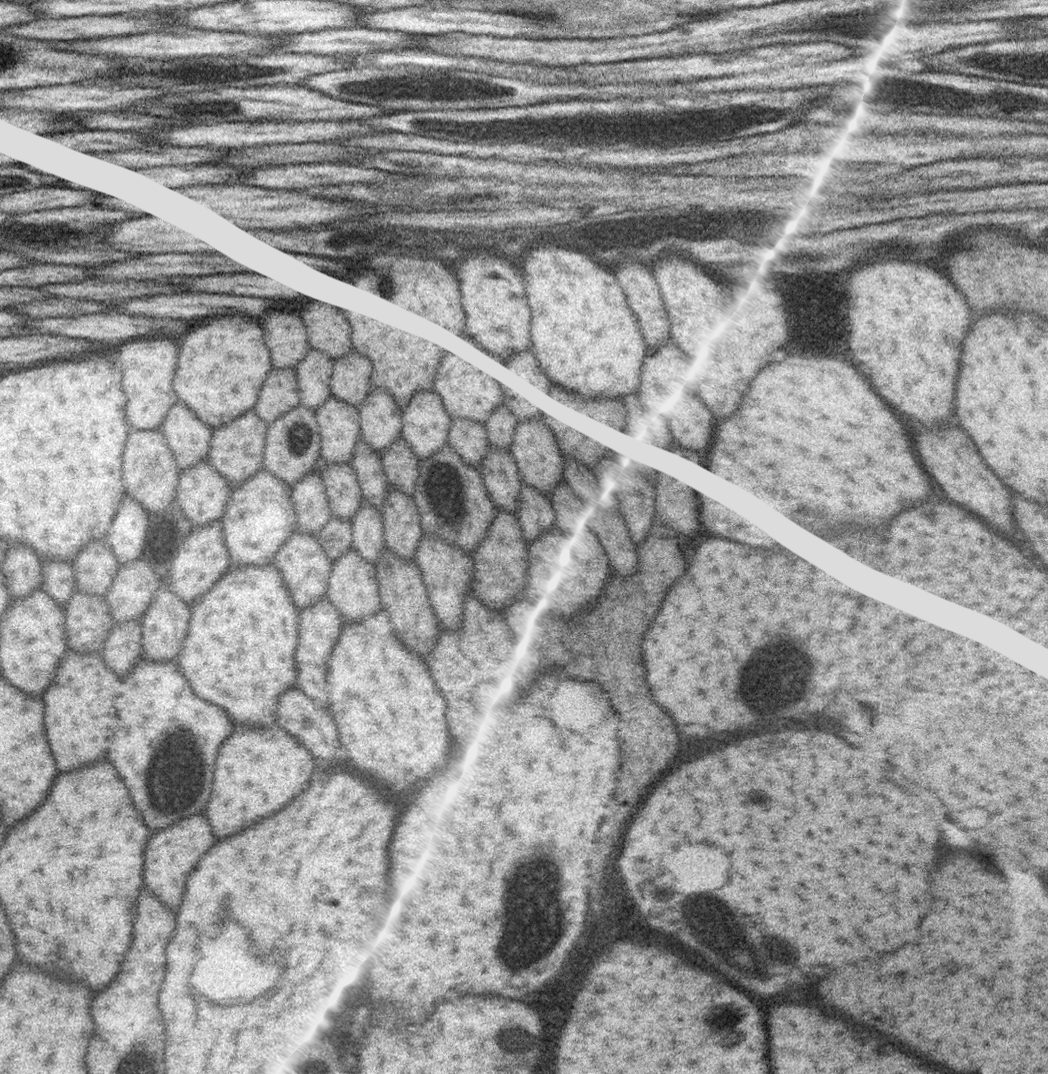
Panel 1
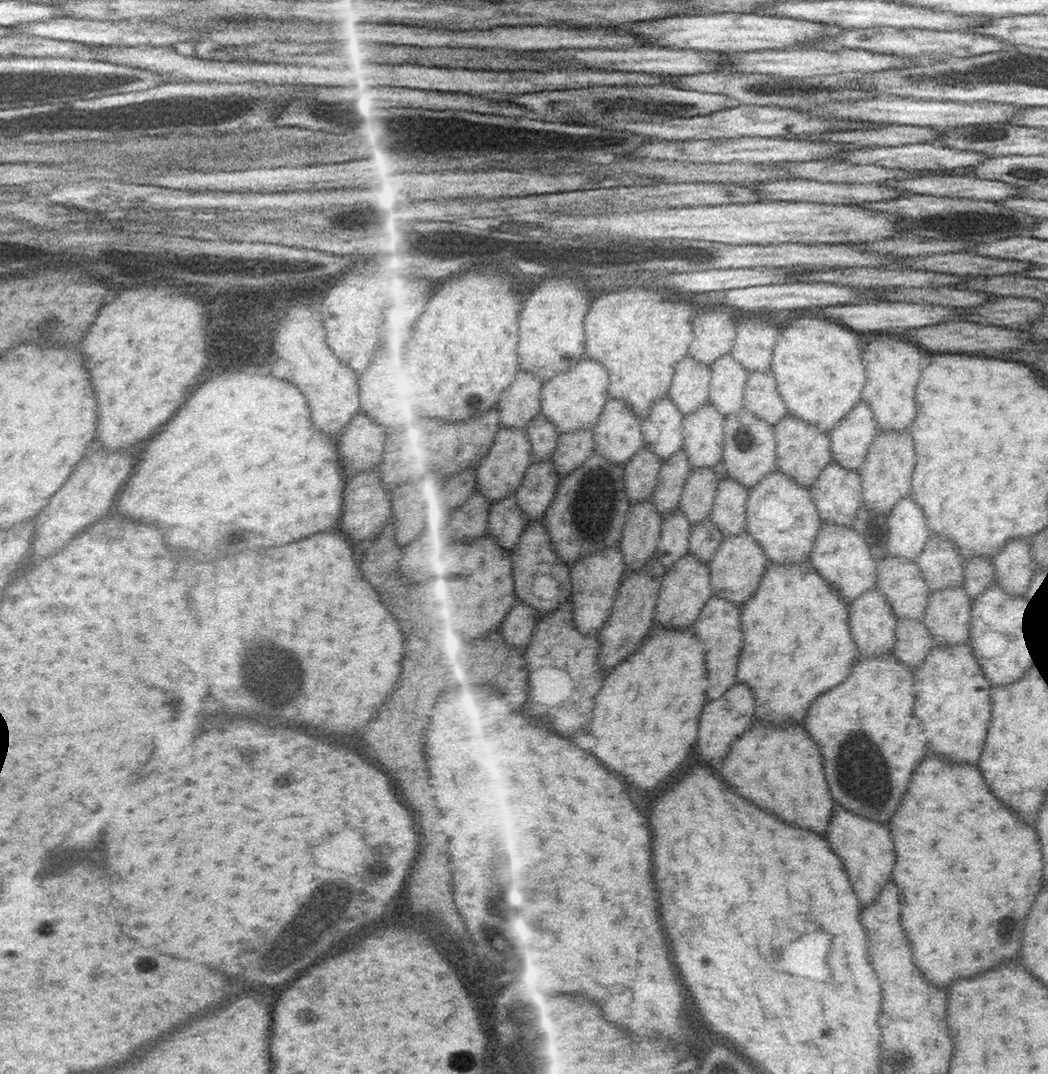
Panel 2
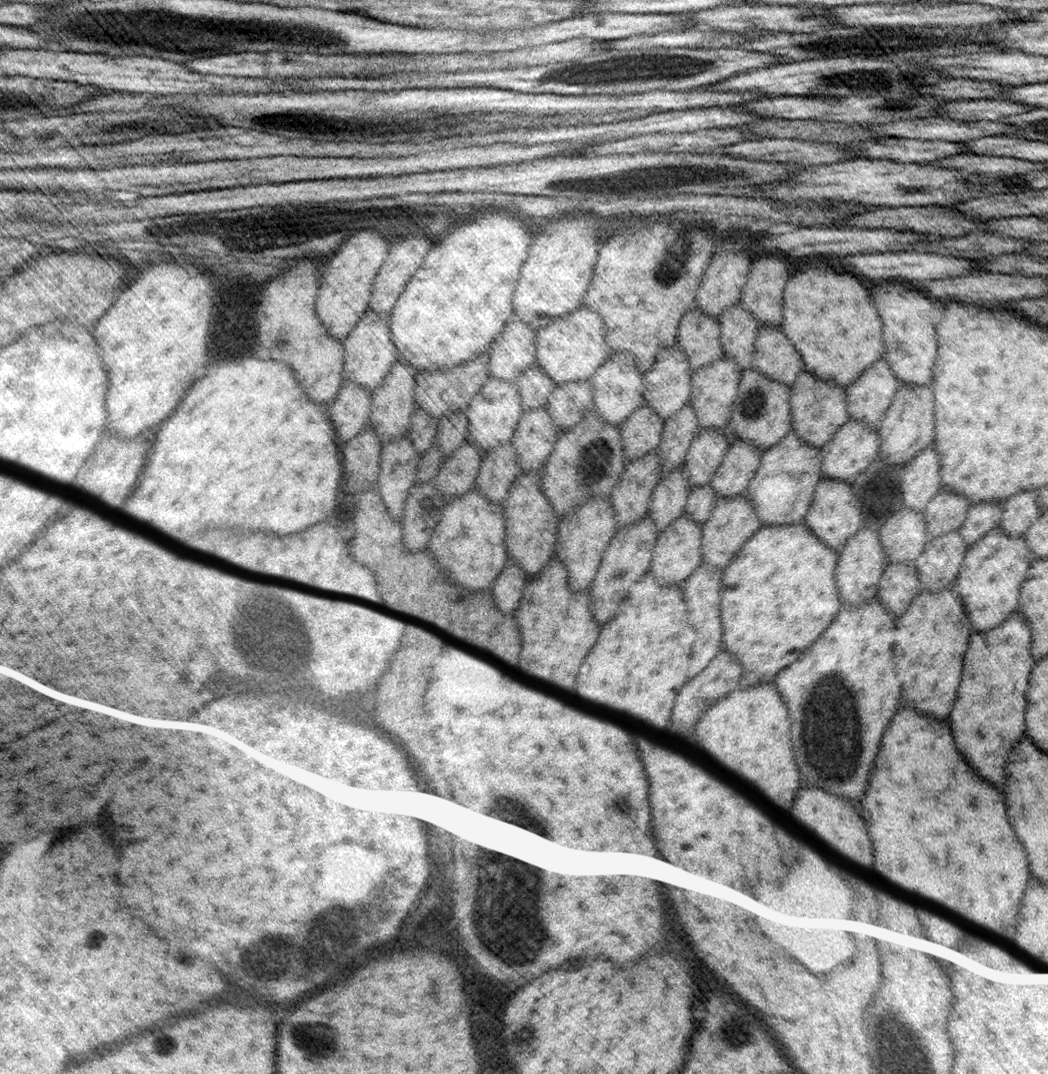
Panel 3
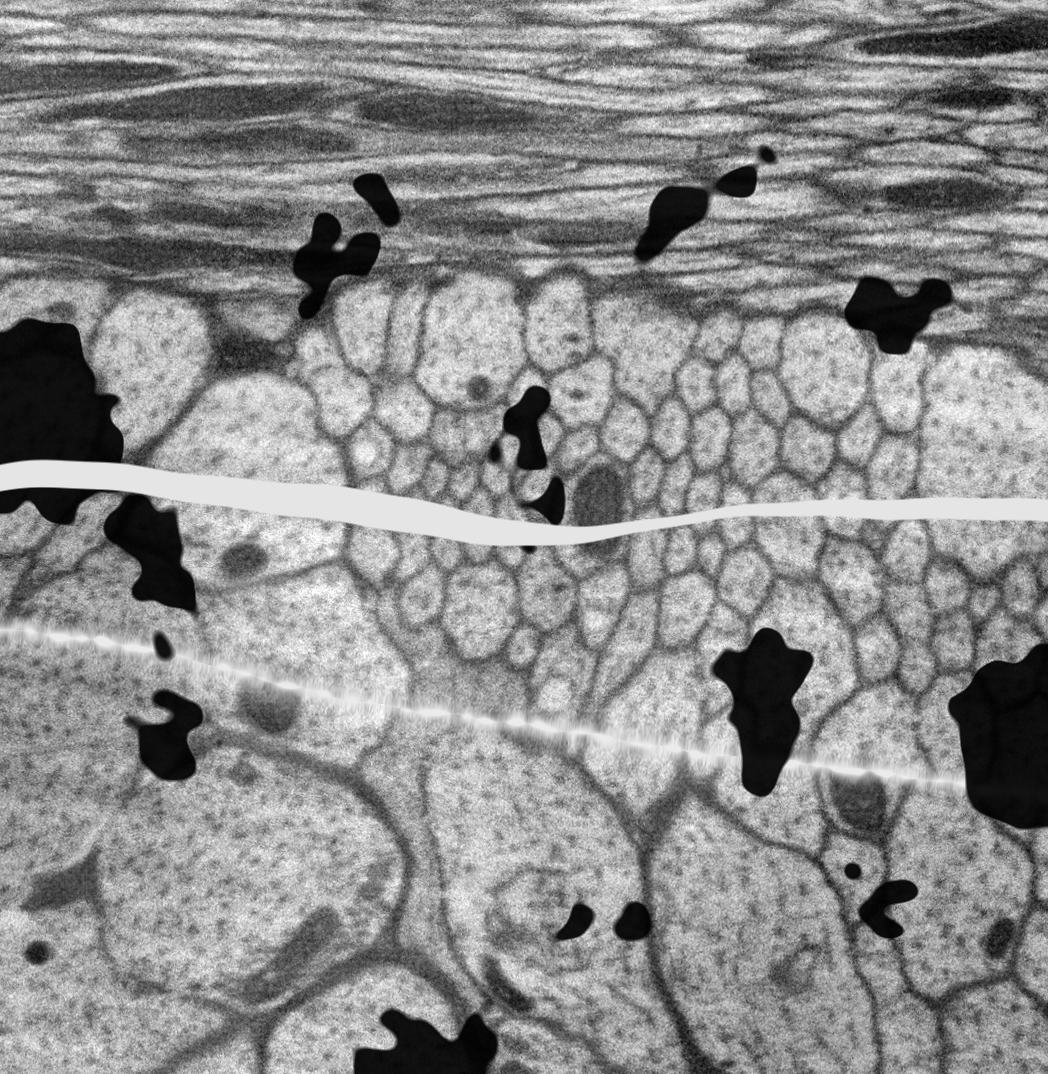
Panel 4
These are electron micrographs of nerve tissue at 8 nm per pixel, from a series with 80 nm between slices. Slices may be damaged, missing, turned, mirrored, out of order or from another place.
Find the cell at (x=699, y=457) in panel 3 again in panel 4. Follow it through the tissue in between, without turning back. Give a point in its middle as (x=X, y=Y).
(x=701, y=502)

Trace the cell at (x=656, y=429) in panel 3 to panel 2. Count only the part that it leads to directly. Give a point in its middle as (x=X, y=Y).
(x=640, y=474)

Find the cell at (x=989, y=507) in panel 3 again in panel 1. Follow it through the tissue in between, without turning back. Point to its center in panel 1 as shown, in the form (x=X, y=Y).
(x=59, y=577)

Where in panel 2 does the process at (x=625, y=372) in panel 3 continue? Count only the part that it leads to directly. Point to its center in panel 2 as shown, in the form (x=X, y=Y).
(x=618, y=435)

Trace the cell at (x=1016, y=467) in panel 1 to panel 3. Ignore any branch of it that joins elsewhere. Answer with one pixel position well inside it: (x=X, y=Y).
(x=18, y=428)

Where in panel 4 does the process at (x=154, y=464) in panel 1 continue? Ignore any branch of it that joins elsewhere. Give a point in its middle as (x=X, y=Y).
(x=890, y=473)

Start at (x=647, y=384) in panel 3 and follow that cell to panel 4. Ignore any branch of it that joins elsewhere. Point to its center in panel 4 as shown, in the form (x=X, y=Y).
(x=670, y=428)

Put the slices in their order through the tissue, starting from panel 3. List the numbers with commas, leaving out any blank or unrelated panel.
3, 1, 2, 4

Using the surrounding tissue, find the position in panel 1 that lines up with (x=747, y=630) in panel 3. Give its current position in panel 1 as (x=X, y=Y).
(x=268, y=661)

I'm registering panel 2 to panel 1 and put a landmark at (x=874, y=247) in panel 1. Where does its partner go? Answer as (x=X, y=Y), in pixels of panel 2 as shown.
(x=183, y=261)

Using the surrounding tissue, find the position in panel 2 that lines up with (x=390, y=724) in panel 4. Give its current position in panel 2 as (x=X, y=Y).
(x=396, y=701)

